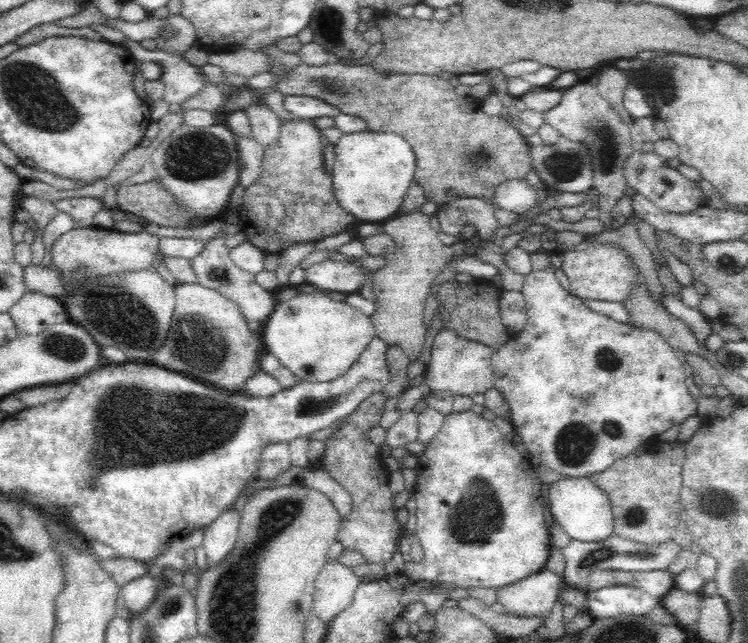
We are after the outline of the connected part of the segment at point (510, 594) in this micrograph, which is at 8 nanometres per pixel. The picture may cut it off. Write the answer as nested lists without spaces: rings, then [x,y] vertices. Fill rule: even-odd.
[[[542,568],[524,580],[497,588],[496,595],[506,614],[517,617],[540,615],[545,619],[559,600],[561,586],[560,575]]]

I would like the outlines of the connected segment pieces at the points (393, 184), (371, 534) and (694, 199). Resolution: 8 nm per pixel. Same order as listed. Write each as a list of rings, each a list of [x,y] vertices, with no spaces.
[[[362,131],[343,134],[334,144],[332,168],[334,197],[360,222],[380,223],[394,216],[416,170],[416,155],[410,143],[396,133]]]
[[[382,392],[373,393],[362,404],[342,420],[334,422],[339,429],[332,433],[324,443],[326,450],[318,459],[314,468],[316,473],[330,476],[338,481],[342,488],[348,490],[352,497],[352,512],[350,516],[342,516],[342,524],[336,534],[344,551],[358,551],[366,559],[366,563],[387,563],[392,556],[399,553],[400,538],[404,535],[404,528],[396,521],[397,508],[394,506],[392,491],[389,487],[390,472],[379,461],[383,461],[365,434],[379,424],[383,406],[388,401]]]
[[[633,151],[628,155],[623,166],[623,177],[627,188],[633,188],[636,193],[652,201],[658,208],[674,214],[696,212],[706,204],[704,192],[698,181],[692,181],[682,175],[677,169],[666,165],[666,159],[656,151]]]

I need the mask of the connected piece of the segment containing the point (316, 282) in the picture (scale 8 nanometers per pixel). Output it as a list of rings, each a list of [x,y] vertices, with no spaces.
[[[324,259],[304,269],[305,283],[316,286],[319,290],[359,293],[366,278],[366,271],[368,272],[363,266],[358,267],[352,262]]]

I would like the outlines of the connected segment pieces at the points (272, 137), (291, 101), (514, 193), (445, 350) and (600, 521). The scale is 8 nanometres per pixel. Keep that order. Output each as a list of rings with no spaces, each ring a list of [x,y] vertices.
[[[264,100],[252,103],[243,108],[250,121],[251,136],[266,148],[276,142],[282,121],[266,105]]]
[[[285,95],[283,106],[288,113],[308,120],[324,116],[334,119],[341,113],[340,108],[336,107],[336,105],[306,95]]]
[[[508,180],[499,184],[493,196],[494,205],[502,210],[522,214],[532,210],[537,196],[535,190],[522,180]]]
[[[442,328],[432,342],[432,358],[424,374],[431,392],[452,392],[455,396],[480,395],[494,387],[492,370],[493,349],[458,336],[456,332]]]
[[[564,477],[549,485],[552,514],[570,538],[584,542],[594,542],[604,540],[613,533],[614,517],[610,499],[589,477]]]

